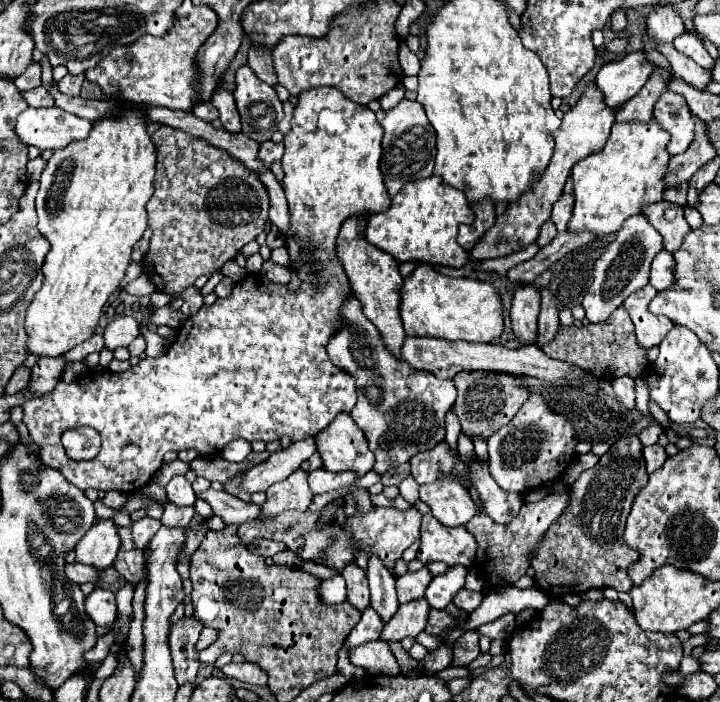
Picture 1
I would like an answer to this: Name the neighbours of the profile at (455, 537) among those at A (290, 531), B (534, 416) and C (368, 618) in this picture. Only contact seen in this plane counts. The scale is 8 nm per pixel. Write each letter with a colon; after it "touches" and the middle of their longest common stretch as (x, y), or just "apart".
A: touches (420, 527)
B: apart
C: apart

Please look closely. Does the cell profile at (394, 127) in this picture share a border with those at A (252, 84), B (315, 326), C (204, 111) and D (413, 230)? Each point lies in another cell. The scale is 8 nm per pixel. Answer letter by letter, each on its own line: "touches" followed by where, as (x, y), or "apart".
A: apart
B: touches (380, 161)
C: apart
D: touches (410, 181)

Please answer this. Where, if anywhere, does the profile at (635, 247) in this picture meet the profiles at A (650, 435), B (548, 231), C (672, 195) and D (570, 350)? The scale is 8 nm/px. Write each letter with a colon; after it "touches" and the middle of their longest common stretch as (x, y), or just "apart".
A: apart
B: apart
C: apart
D: touches (608, 317)

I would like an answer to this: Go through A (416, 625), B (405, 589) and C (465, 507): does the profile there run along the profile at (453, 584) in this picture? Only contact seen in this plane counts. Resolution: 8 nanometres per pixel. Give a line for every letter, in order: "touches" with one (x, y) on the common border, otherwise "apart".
A: touches (427, 602)
B: touches (427, 586)
C: apart

